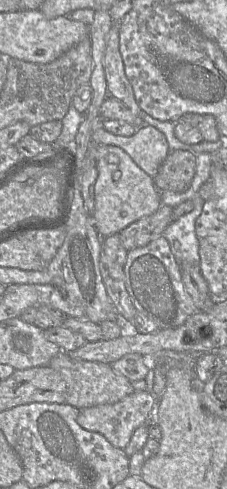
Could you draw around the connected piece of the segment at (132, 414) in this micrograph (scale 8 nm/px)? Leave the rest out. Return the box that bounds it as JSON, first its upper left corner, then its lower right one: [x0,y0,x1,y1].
[77,390,157,449]

